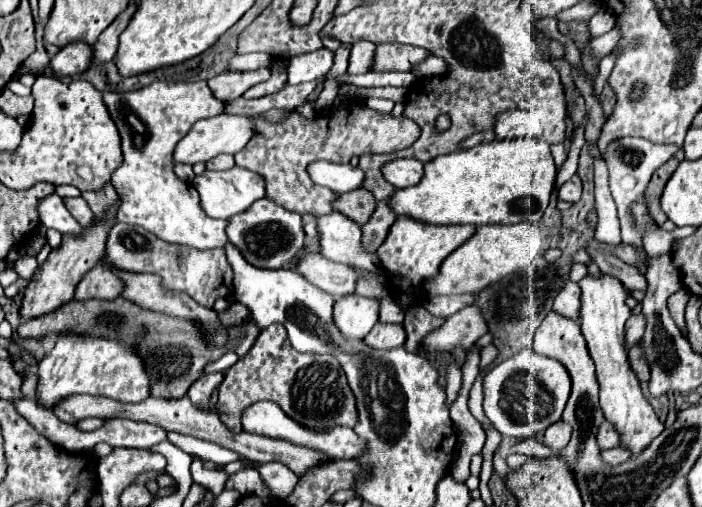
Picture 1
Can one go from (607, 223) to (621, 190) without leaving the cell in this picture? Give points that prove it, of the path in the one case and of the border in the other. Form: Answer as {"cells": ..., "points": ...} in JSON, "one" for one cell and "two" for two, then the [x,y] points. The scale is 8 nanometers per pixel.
{"cells":"two","points":[[605,159],[609,172],[609,187],[611,190],[612,198],[614,199],[614,202],[617,206],[617,215],[621,224],[621,243]]}

